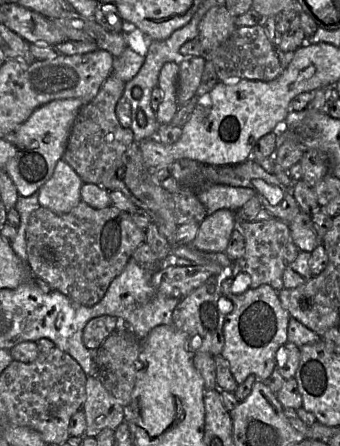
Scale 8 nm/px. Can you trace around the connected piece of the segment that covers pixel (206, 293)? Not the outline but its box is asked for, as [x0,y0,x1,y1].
[172,276,232,354]

